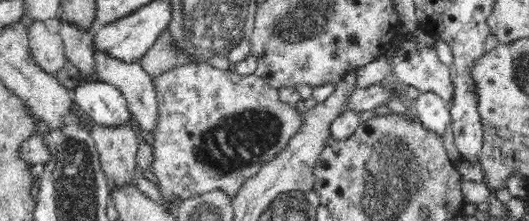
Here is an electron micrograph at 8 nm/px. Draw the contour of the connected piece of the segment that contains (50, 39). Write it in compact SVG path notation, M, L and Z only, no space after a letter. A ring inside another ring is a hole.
M41 20L34 21L27 33L32 58L44 72L55 74L64 68L67 58L60 33L50 32Z

